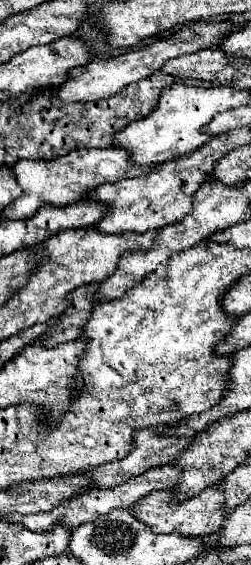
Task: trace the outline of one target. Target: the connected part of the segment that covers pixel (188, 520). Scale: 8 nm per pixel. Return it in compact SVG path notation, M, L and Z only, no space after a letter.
M205 488L201 494L187 498L183 502L173 502L173 492L159 490L151 492L137 504L137 508L129 508L129 512L143 524L147 524L157 534L181 534L181 536L201 536L205 532L213 532L225 520L227 510L221 510L223 494L217 488Z

